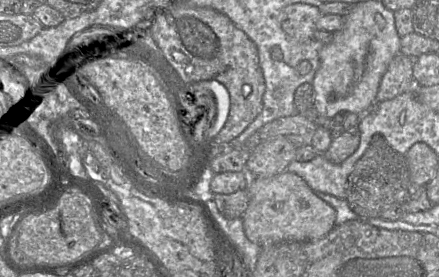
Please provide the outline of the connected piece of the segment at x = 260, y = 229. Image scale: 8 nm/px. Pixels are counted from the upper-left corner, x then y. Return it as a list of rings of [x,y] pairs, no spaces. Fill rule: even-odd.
[[[285,171],[267,178],[251,178],[247,190],[249,203],[241,219],[246,237],[259,246],[318,240],[335,226],[335,210],[294,173]]]

